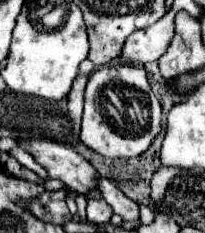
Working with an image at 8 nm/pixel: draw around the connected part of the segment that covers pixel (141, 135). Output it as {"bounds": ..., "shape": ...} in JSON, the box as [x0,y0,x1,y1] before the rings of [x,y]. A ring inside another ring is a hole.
{"bounds":[80,65,162,159],"shape":[[[110,65],[94,71],[88,79],[84,93],[80,141],[98,155],[108,159],[118,159],[118,157],[126,159],[142,155],[162,131],[160,101],[144,101],[144,93],[150,93],[150,85],[146,79],[146,69],[142,67]],[[108,107],[114,107],[120,113],[120,121],[114,121],[110,113],[100,113],[100,109]]]}

